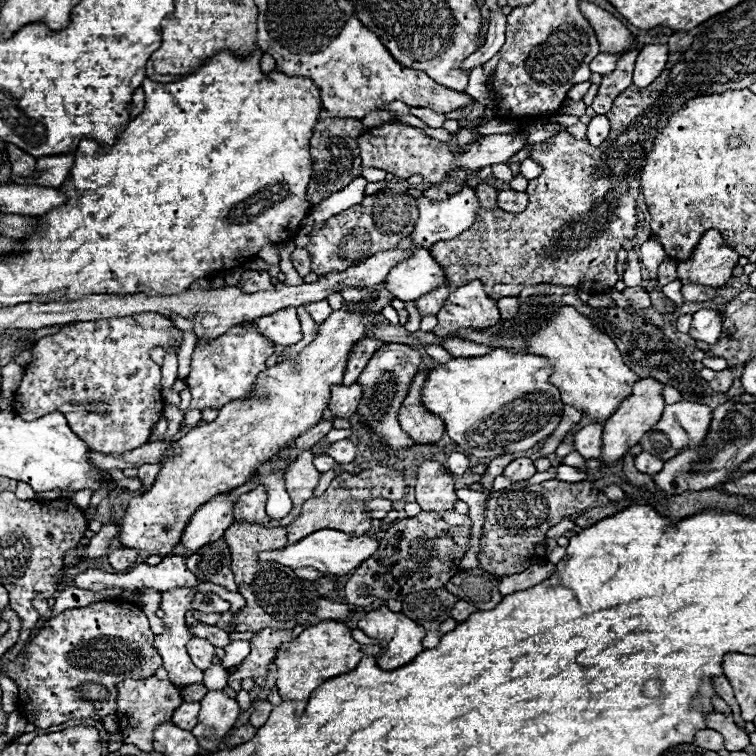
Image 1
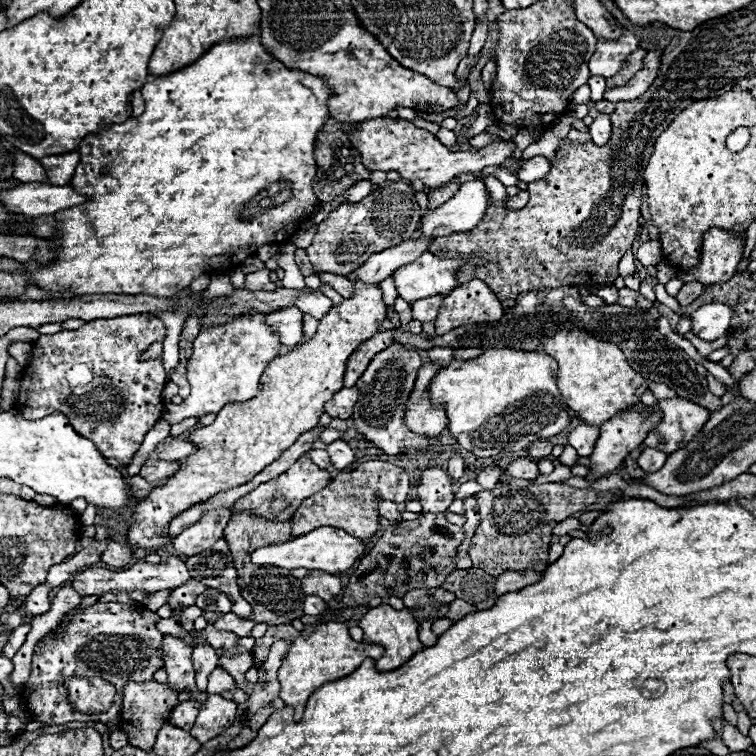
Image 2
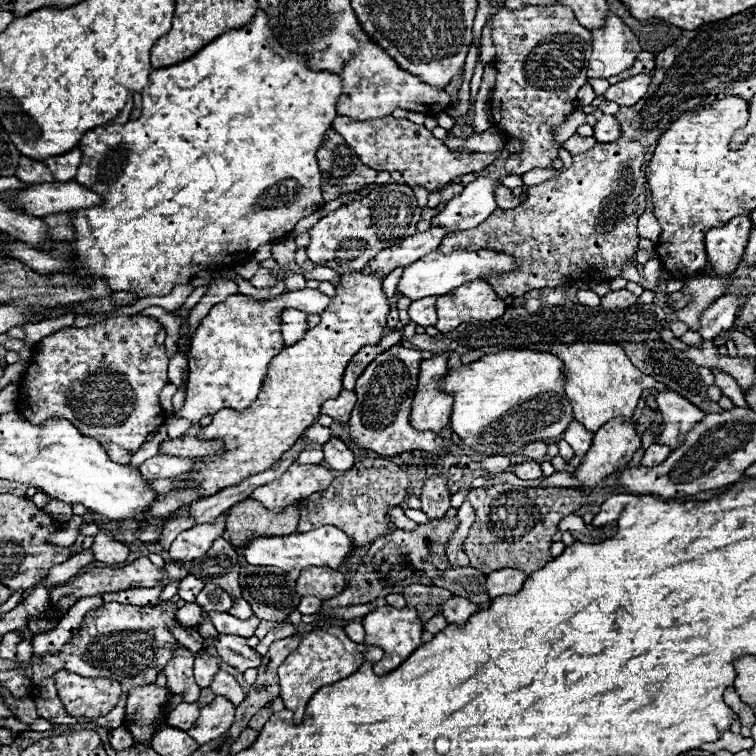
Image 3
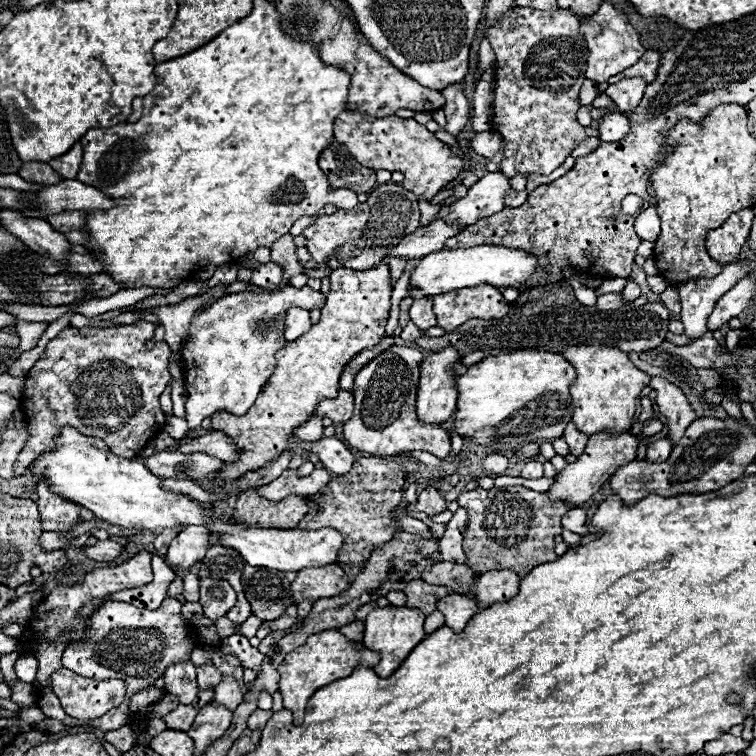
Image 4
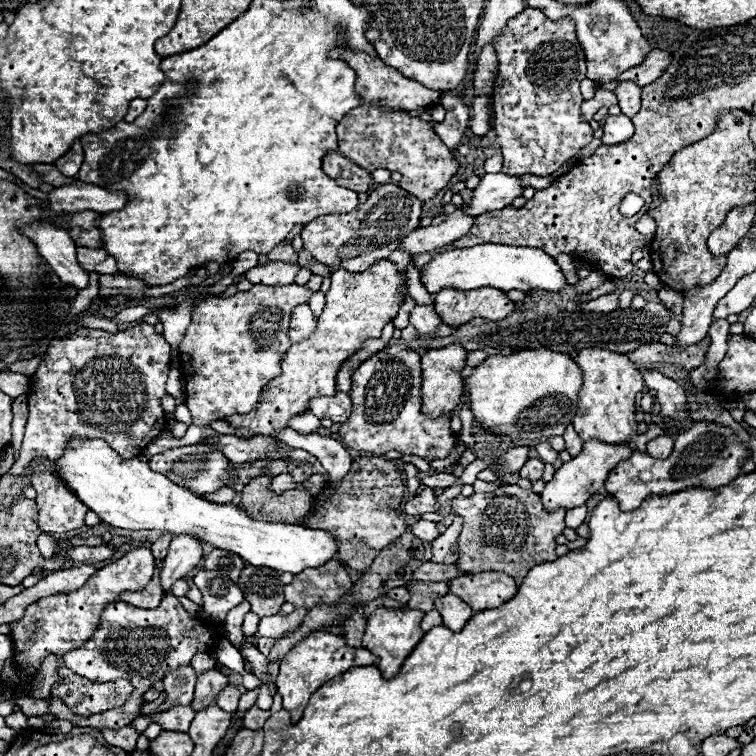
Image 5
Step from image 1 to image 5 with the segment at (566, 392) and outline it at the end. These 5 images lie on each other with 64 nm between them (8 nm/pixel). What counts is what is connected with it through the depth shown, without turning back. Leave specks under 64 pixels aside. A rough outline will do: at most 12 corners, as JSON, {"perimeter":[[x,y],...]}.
{"perimeter":[[610,350],[570,354],[584,370],[574,428],[584,440],[638,436],[638,368]]}

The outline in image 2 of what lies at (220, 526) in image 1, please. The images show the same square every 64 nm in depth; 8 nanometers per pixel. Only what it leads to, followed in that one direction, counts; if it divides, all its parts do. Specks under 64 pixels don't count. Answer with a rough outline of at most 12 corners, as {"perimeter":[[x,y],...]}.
{"perimeter":[[230,510],[206,512],[172,540],[174,556],[190,558],[222,538]]}

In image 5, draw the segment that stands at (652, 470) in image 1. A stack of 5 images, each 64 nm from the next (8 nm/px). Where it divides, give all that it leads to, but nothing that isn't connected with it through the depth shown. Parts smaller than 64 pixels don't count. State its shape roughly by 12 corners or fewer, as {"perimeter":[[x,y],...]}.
{"perimeter":[[658,436],[648,442],[646,452],[664,460],[674,446],[672,436]]}

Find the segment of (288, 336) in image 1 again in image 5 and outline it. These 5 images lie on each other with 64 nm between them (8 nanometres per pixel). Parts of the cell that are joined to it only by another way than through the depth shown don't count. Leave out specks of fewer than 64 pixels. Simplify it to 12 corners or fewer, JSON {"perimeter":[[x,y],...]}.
{"perimeter":[[308,304],[292,310],[288,336],[292,342],[310,338],[316,316]]}

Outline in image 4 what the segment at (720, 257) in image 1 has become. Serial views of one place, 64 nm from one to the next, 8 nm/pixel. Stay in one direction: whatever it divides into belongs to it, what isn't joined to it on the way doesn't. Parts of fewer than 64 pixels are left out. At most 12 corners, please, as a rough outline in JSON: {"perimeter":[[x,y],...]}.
{"perimeter":[[752,208],[730,214],[706,238],[708,254],[736,260],[748,240]]}

